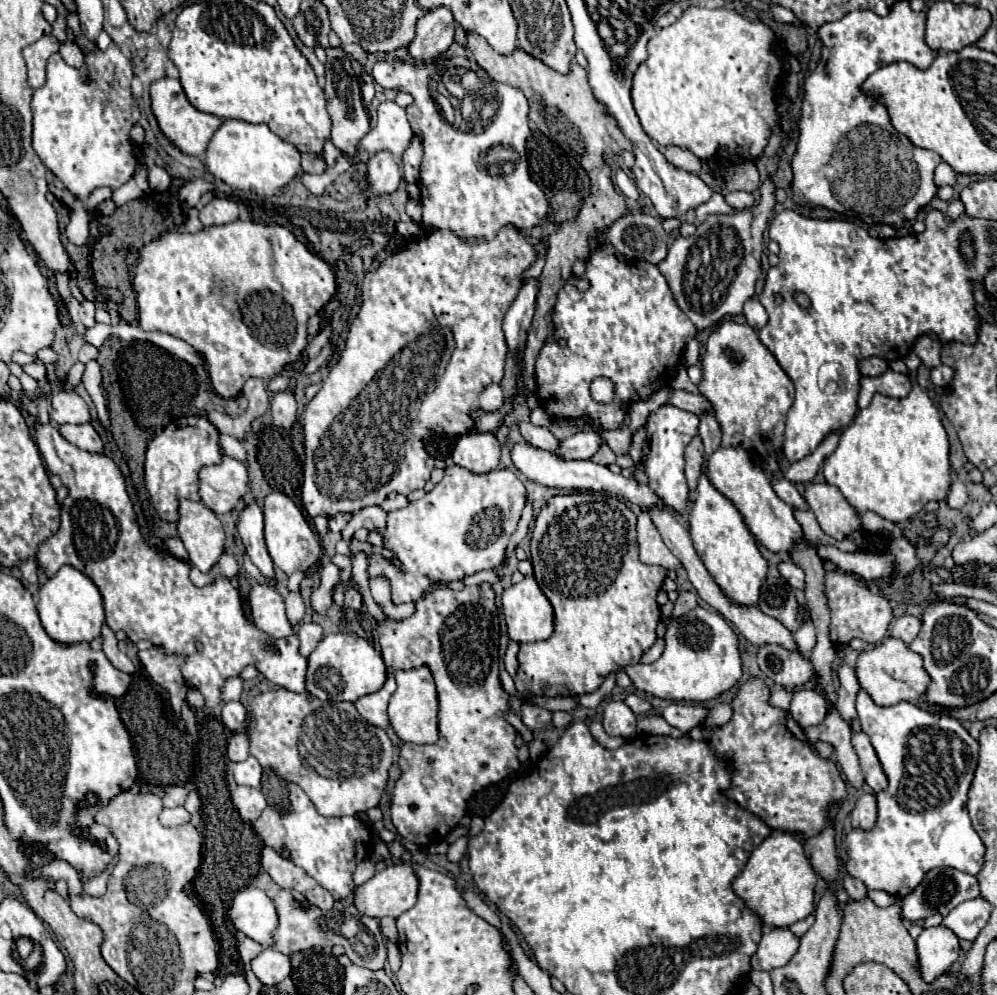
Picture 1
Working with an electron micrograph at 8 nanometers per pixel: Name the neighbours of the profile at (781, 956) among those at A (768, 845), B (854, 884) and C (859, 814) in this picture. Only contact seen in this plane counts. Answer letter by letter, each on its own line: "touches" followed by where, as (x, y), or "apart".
A: touches (775, 927)
B: apart
C: apart

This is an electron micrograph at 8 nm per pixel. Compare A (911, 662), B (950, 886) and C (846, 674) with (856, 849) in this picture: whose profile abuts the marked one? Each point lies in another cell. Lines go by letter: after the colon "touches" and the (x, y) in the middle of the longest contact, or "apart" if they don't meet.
A: touches (885, 705)
B: touches (938, 868)
C: touches (855, 703)

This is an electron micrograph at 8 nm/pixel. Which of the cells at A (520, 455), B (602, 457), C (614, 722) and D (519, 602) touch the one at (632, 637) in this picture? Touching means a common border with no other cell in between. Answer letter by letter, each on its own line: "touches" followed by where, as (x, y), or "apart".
A: touches (600, 492)
B: apart
C: apart
D: touches (551, 609)

